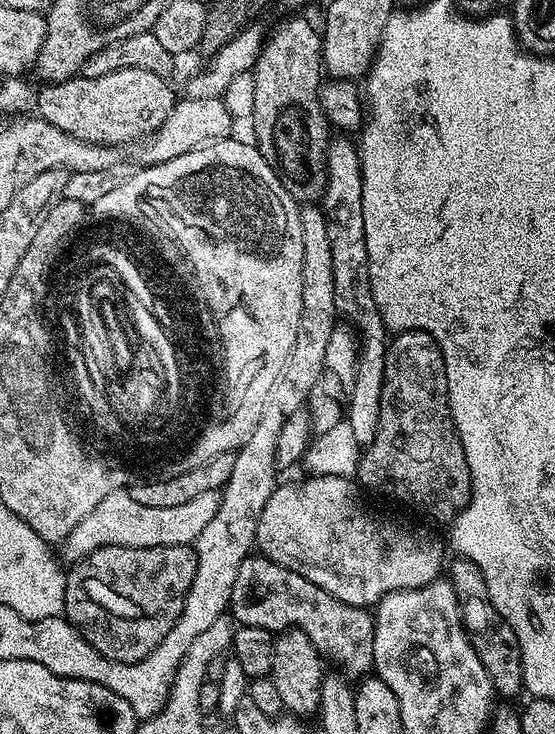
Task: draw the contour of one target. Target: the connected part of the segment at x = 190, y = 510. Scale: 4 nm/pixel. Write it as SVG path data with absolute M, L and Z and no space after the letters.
M121 490L108 494L70 530L70 534L62 541L64 548L63 559L75 562L88 556L94 550L102 546L134 546L135 548L149 548L150 546L178 546L179 544L195 545L198 534L206 530L210 518L220 505L220 492L205 490L204 493L196 495L191 502L182 506L155 507L141 506L130 498L127 490Z

